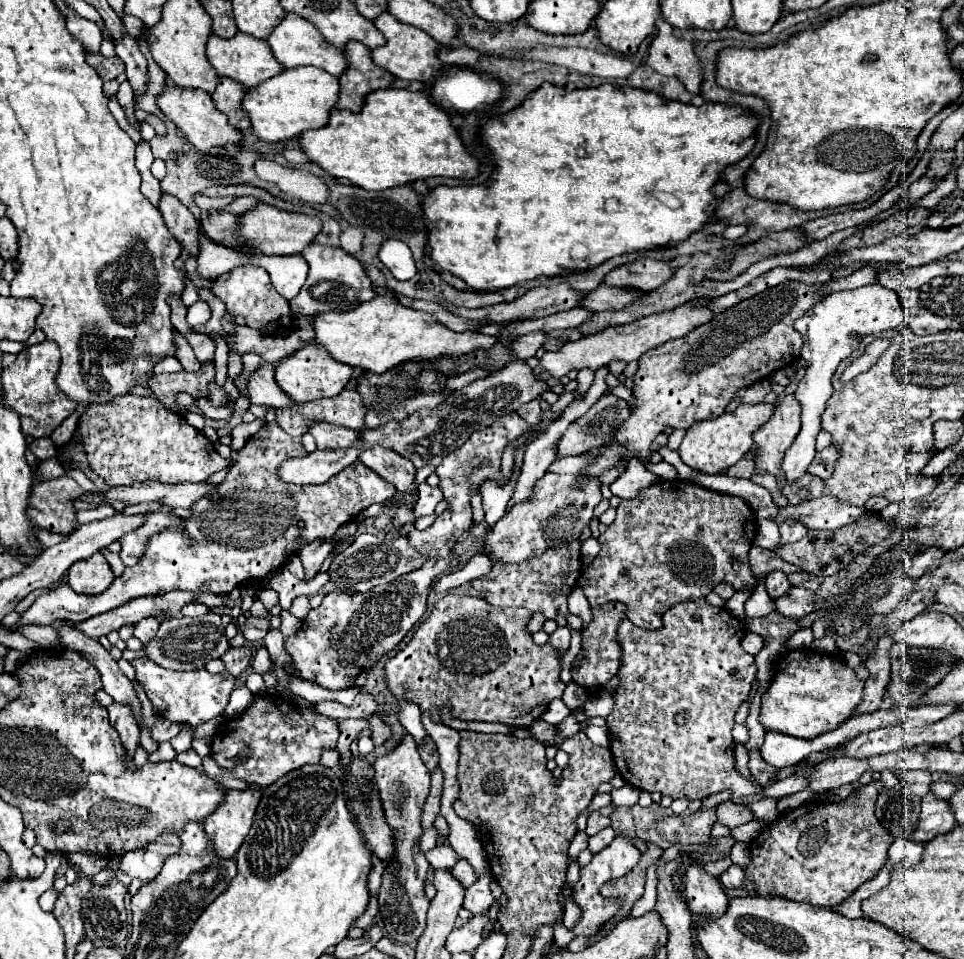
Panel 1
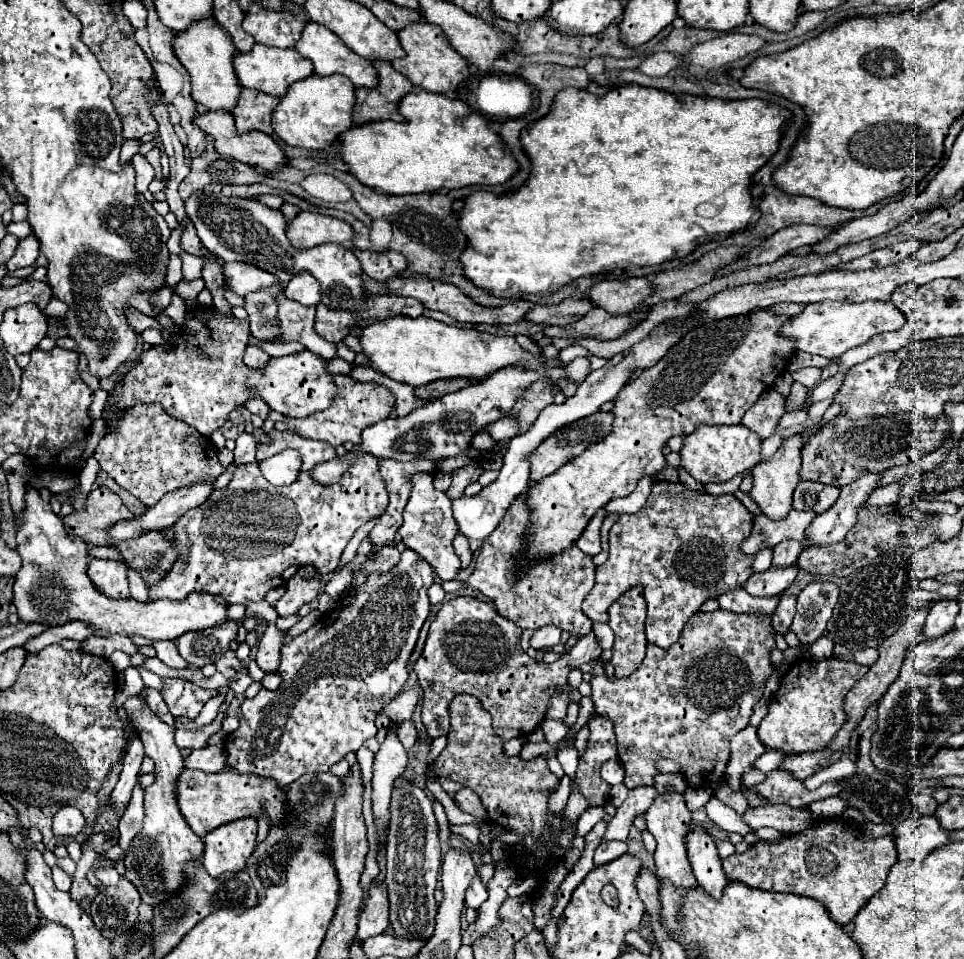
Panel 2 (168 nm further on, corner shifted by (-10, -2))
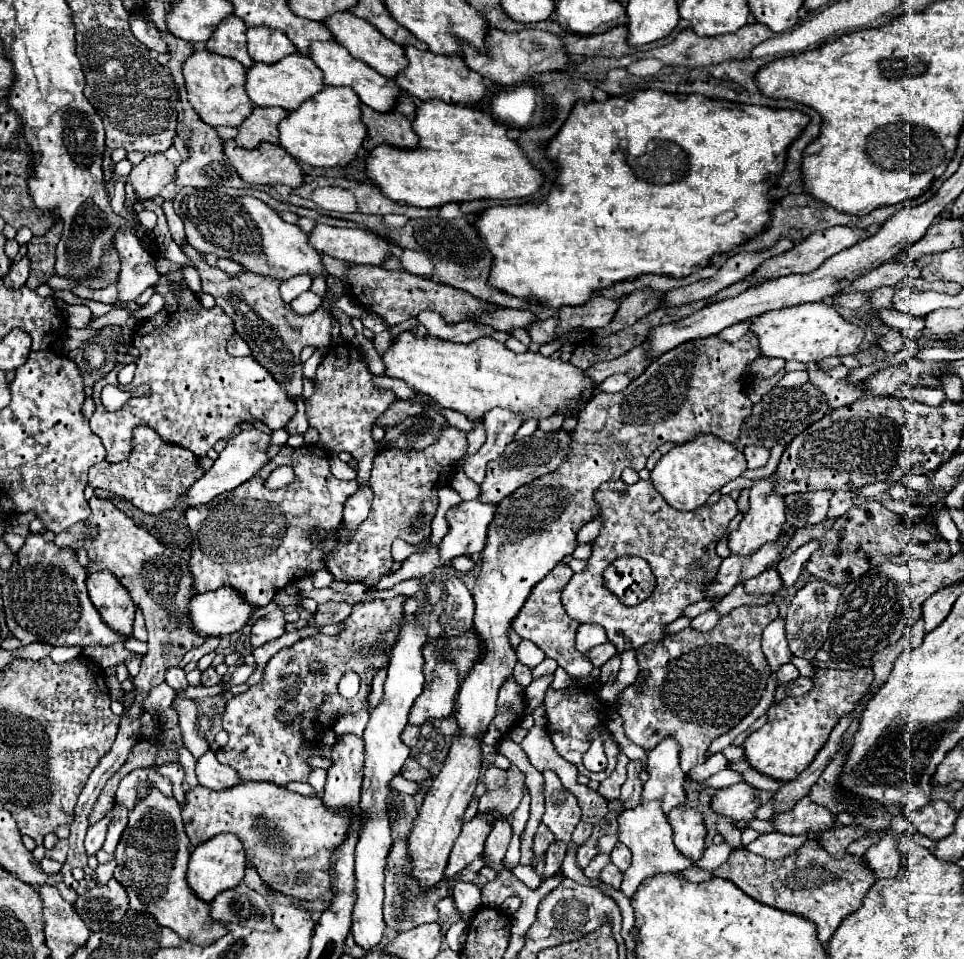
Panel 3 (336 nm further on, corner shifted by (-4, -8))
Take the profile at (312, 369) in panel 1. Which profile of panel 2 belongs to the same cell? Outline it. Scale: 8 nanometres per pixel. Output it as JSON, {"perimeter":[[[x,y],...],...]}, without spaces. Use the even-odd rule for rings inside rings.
{"perimeter":[[[216,307],[188,309],[186,321],[178,329],[178,339],[170,349],[154,345],[134,361],[130,371],[116,383],[106,401],[102,419],[114,421],[122,411],[136,403],[160,403],[164,411],[194,427],[202,437],[210,439],[220,429],[238,405],[244,405],[252,395],[260,397],[272,411],[286,417],[306,417],[332,405],[336,385],[326,373],[324,359],[316,359],[310,351],[300,351],[286,357],[272,357],[262,369],[250,369],[242,363],[242,345],[248,331],[246,319],[216,313]]]}

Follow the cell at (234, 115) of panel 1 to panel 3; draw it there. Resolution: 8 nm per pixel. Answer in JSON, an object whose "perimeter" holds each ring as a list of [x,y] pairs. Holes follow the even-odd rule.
{"perimeter":[[[254,107],[250,117],[238,125],[236,145],[254,149],[262,141],[278,143],[278,123],[288,115],[286,109],[278,107]]]}

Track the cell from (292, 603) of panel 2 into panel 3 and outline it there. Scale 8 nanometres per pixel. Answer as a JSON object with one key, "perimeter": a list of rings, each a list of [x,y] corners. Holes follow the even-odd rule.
{"perimeter":[[[278,611],[276,615],[268,613],[264,619],[260,617],[252,627],[252,647],[260,647],[266,641],[280,637],[284,633],[284,625],[286,625],[286,621],[284,621],[282,611]]]}

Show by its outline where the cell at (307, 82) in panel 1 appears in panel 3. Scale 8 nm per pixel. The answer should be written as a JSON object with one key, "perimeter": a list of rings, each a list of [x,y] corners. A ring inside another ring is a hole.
{"perimeter":[[[324,87],[322,93],[316,93],[314,97],[310,97],[310,101],[304,101],[298,109],[290,111],[284,121],[280,121],[278,131],[280,147],[284,147],[298,161],[314,167],[342,167],[350,163],[358,155],[358,149],[362,147],[362,141],[366,137],[366,127],[360,121],[360,99],[350,87]]]}

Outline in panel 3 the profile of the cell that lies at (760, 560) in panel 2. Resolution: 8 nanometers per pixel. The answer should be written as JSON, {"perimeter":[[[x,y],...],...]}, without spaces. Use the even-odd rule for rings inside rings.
{"perimeter":[[[740,581],[740,585],[734,587],[734,589],[716,605],[716,611],[718,611],[720,615],[726,615],[726,613],[730,613],[730,611],[736,609],[736,607],[743,605],[761,606],[771,603],[772,601],[772,595],[748,595],[748,593],[744,591],[744,581]]]}

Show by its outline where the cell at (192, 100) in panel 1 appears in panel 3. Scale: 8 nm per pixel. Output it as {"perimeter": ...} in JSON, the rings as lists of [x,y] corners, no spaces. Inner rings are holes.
{"perimeter":[[[224,139],[222,143],[226,159],[232,163],[242,181],[252,185],[302,185],[302,171],[298,161],[294,161],[294,157],[290,157],[280,145],[262,143],[256,149],[242,149],[232,139]]]}

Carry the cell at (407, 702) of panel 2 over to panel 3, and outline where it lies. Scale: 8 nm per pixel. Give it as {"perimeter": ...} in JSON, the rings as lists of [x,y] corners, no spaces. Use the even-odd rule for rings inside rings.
{"perimeter":[[[448,663],[438,665],[436,679],[414,701],[414,705],[410,709],[408,723],[410,725],[422,725],[422,723],[426,723],[432,717],[436,717],[436,719],[448,717],[452,713],[456,689],[458,689],[458,675],[456,675],[456,671]]]}

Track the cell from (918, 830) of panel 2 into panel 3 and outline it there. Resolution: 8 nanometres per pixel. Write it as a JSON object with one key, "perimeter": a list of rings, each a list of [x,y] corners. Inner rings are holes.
{"perimeter":[[[886,833],[880,843],[872,845],[866,855],[864,861],[870,865],[870,869],[874,871],[876,877],[894,877],[898,875],[900,867],[902,867],[902,857],[900,857],[900,849],[898,849],[898,841],[902,835],[898,833]]]}

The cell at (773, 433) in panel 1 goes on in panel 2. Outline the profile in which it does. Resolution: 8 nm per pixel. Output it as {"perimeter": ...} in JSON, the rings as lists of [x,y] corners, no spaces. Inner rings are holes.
{"perimeter":[[[794,435],[790,439],[786,439],[782,443],[782,447],[776,451],[776,455],[766,461],[760,463],[752,469],[752,479],[754,479],[754,487],[750,491],[750,497],[754,499],[754,503],[760,507],[760,511],[770,517],[770,519],[784,519],[790,509],[792,509],[792,493],[800,481],[798,471],[800,471],[800,447],[802,447],[802,437]]]}

